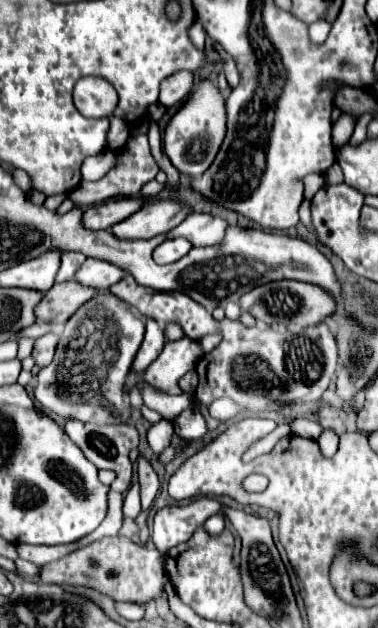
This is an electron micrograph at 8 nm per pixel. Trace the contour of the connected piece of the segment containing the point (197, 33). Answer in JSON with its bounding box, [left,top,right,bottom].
[188,21,206,47]

